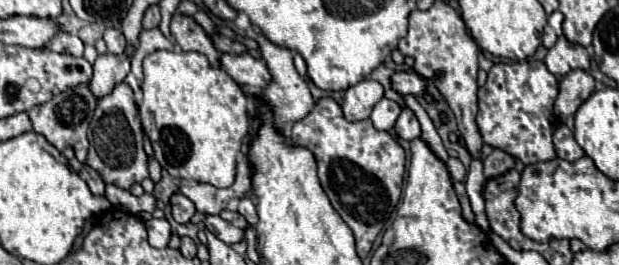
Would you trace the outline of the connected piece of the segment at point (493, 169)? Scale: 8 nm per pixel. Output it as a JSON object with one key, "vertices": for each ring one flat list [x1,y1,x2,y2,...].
{"vertices":[[493,150,485,160,483,160,483,168,485,168,485,176,487,178,495,178,505,174,507,170,511,170,515,166,515,158,505,154,503,150]]}

